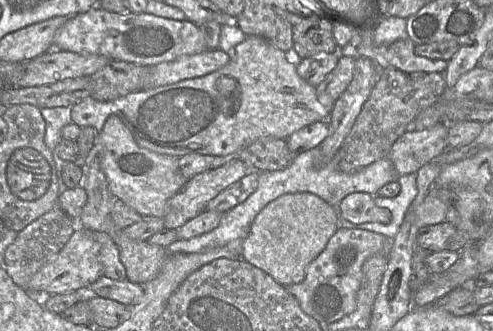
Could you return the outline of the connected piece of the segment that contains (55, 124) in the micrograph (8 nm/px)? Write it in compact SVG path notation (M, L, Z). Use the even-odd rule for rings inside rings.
M71 107L39 108L45 120L44 142L52 154L56 175L62 174L64 161L57 153L56 147L60 141L61 129L72 122Z

